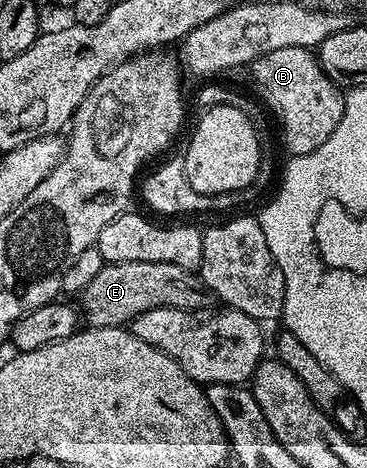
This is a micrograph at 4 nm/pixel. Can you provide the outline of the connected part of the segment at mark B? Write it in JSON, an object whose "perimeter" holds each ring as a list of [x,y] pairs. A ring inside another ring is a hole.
{"perimeter":[[[279,48],[277,52],[268,52],[268,56],[260,56],[252,63],[253,70],[254,82],[262,93],[261,101],[282,125],[287,155],[312,152],[336,132],[336,124],[344,116],[346,99],[340,87],[324,72],[313,49]]]}

